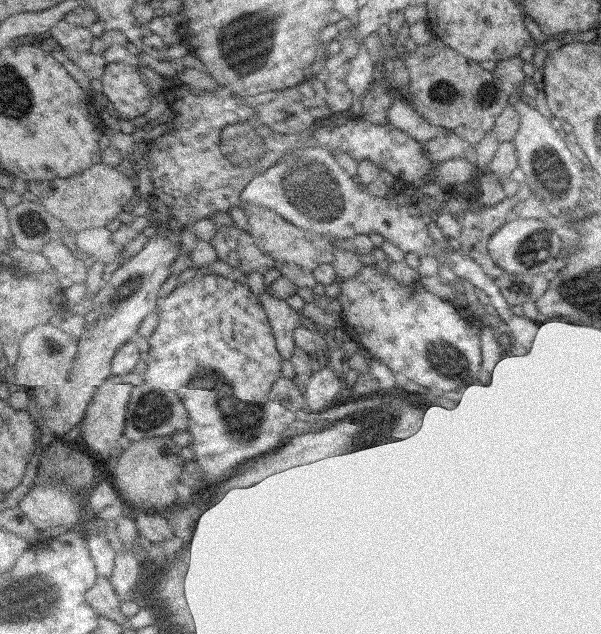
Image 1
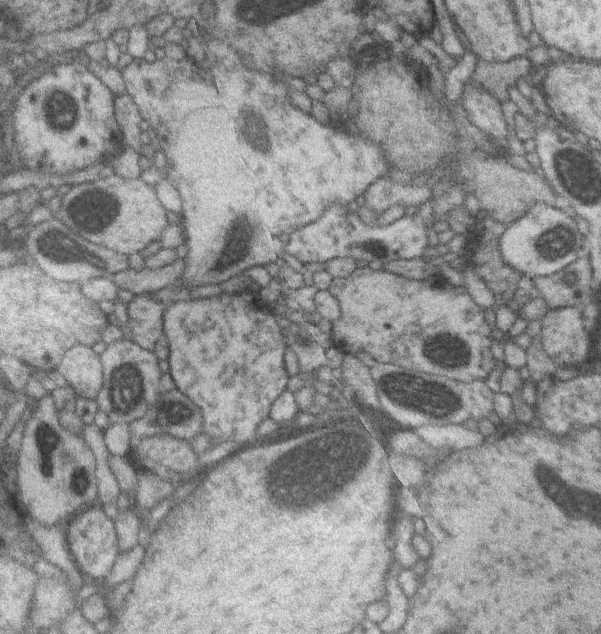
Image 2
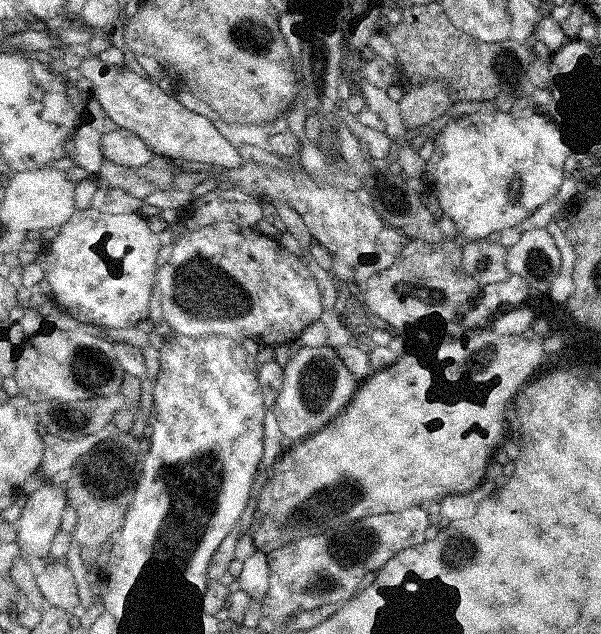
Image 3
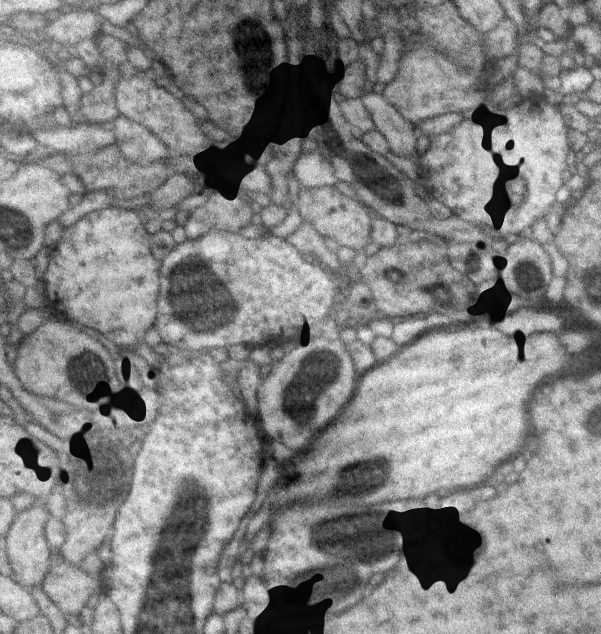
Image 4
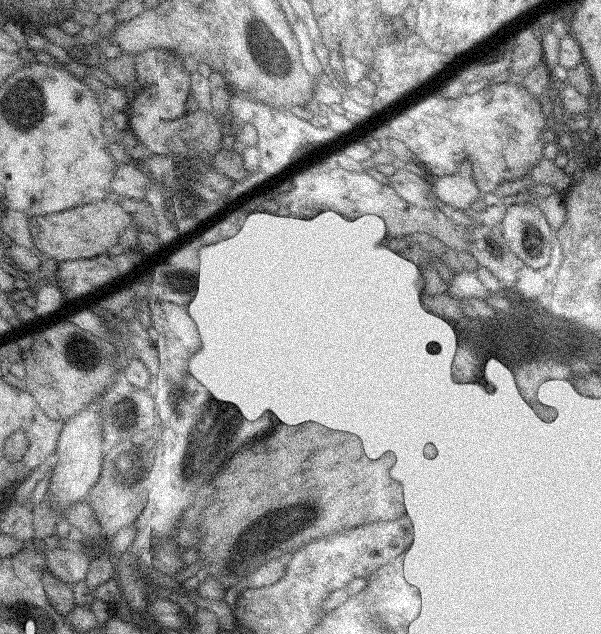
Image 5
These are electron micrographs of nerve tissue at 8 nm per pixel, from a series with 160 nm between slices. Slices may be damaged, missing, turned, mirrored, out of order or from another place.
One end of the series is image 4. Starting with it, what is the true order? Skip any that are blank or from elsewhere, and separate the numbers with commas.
4, 3, 5, 1, 2

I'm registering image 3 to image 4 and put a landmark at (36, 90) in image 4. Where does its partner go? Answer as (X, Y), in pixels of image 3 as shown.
(28, 98)

